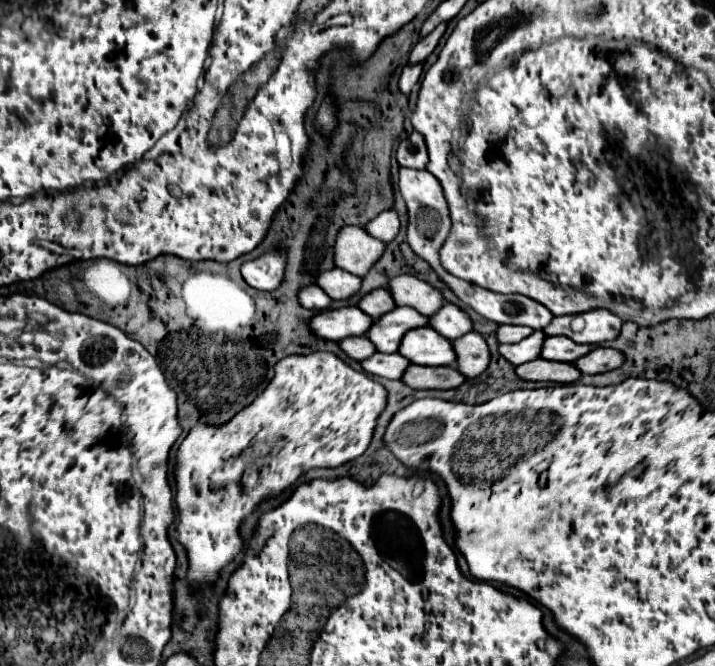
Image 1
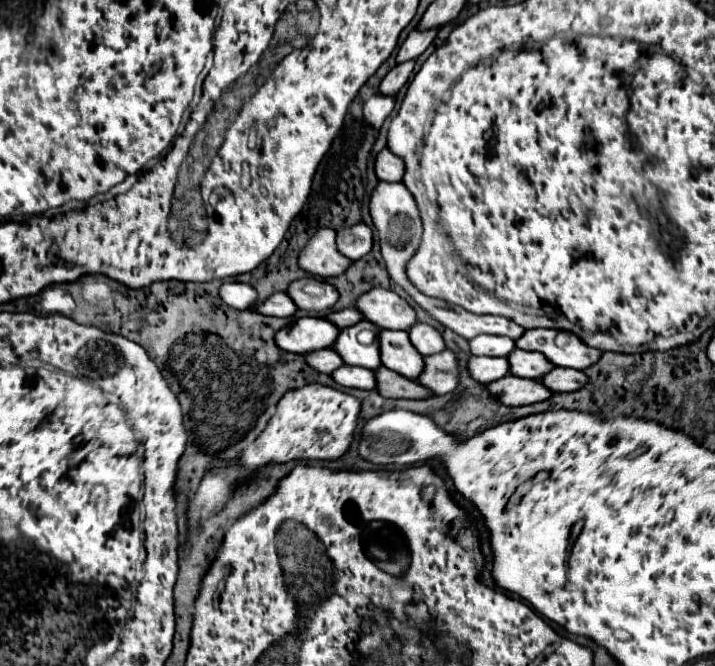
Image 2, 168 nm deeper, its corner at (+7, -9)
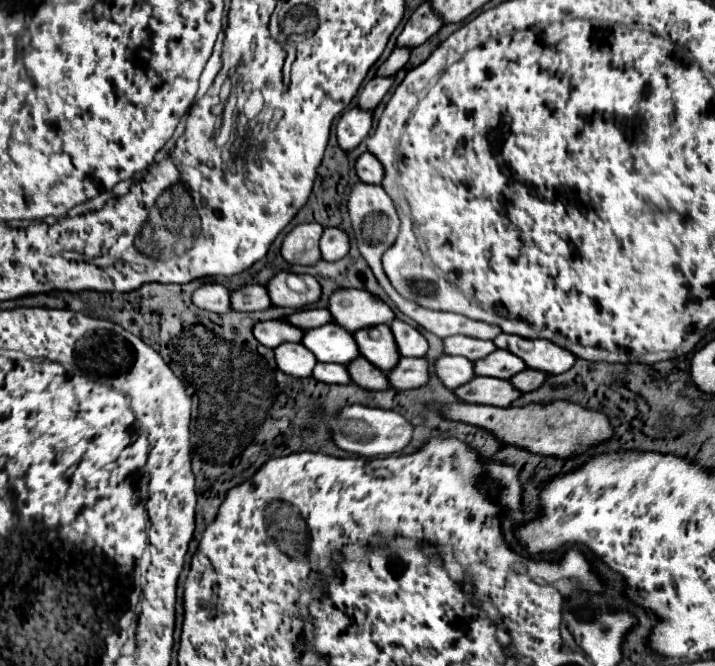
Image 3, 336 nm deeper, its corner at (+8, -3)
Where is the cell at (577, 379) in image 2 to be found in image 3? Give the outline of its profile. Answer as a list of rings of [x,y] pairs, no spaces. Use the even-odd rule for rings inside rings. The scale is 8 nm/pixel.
[[[524,370],[520,374],[516,374],[512,378],[512,384],[516,384],[516,388],[520,388],[520,392],[532,392],[536,388],[540,388],[544,382],[546,382],[548,374],[546,372],[538,372],[538,370]]]

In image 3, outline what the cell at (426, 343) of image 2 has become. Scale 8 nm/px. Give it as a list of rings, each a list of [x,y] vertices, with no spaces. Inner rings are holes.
[[[394,320],[390,328],[396,336],[396,344],[402,356],[424,356],[428,352],[428,340],[414,326],[402,320]]]

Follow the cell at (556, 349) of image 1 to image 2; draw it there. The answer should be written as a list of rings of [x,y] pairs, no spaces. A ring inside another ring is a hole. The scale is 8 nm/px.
[[[513,350],[509,358],[509,374],[519,378],[531,378],[539,380],[543,374],[547,374],[553,364],[539,352],[525,352],[525,350]]]

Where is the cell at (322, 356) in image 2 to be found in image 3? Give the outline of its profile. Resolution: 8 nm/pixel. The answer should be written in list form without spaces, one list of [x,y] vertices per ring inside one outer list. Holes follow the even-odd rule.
[[[280,344],[276,350],[276,362],[280,366],[280,370],[292,374],[292,376],[310,376],[314,366],[316,366],[316,356],[312,352],[308,352],[308,348],[304,344]]]

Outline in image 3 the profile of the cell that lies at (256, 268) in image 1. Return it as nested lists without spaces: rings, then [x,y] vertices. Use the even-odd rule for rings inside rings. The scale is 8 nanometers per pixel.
[[[204,284],[192,294],[192,300],[198,308],[208,312],[224,314],[232,310],[232,292],[224,284]]]

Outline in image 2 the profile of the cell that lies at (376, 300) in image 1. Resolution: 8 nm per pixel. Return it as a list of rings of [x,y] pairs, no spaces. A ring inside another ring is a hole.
[[[345,308],[345,310],[339,310],[339,312],[327,314],[325,320],[337,324],[339,328],[347,328],[347,326],[353,326],[355,322],[359,322],[361,320],[361,314],[355,308]]]

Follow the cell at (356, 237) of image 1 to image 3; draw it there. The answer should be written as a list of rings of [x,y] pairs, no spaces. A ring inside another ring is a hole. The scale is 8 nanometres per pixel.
[[[318,222],[312,224],[298,224],[282,244],[282,256],[288,264],[316,264],[320,262],[320,238],[324,226]]]

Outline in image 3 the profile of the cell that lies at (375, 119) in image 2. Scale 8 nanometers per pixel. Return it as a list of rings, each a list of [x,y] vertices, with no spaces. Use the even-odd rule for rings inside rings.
[[[354,106],[352,110],[344,112],[336,128],[340,148],[354,150],[368,136],[372,128],[372,118],[374,110],[362,110],[360,106]]]

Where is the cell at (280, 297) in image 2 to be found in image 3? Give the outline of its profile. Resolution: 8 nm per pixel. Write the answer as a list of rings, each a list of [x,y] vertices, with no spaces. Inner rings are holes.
[[[250,284],[242,290],[232,292],[232,310],[240,312],[256,312],[256,310],[268,310],[272,306],[272,300],[264,286]]]

